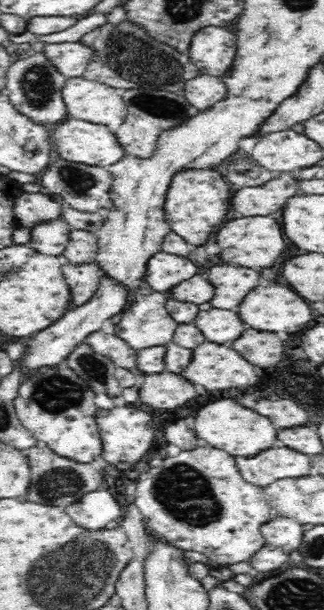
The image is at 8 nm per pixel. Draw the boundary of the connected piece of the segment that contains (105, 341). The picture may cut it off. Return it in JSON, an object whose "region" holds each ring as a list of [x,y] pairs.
{"region":[[[103,331],[89,335],[85,342],[91,344],[95,352],[113,360],[117,368],[128,369],[136,377],[137,385],[143,382],[146,373],[137,366],[137,350],[129,342],[116,335],[107,335]]]}

